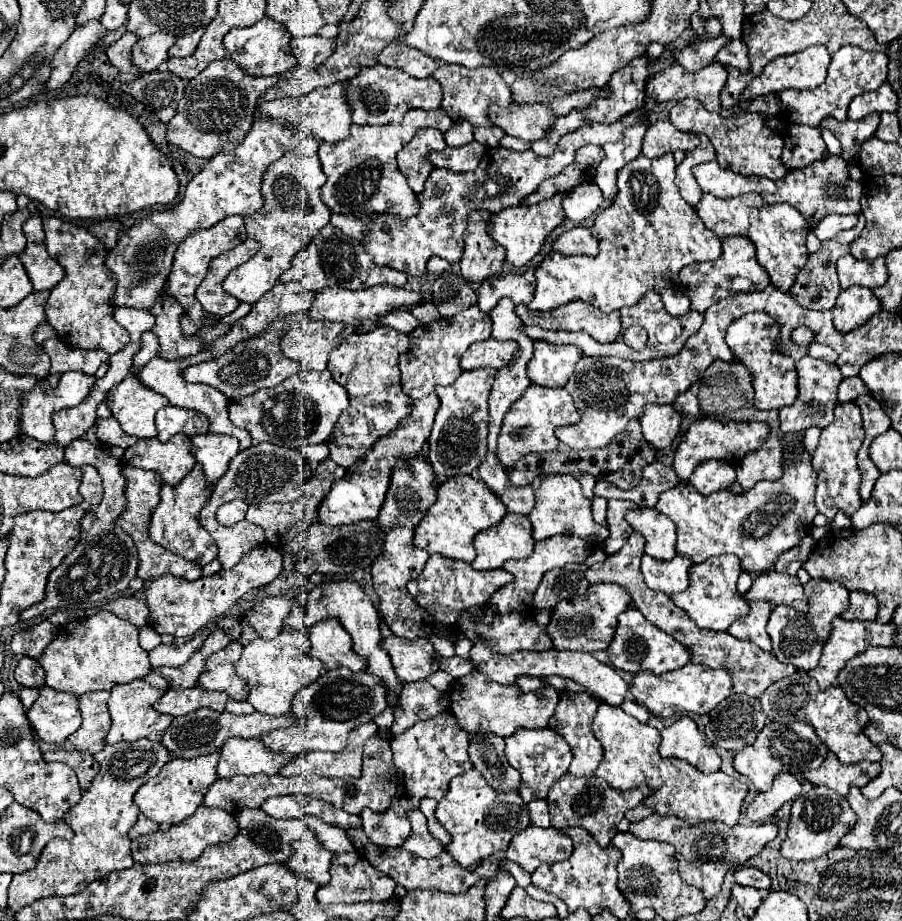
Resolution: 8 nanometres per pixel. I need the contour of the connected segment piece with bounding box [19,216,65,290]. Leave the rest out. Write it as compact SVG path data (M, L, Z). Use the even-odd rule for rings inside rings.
M31 216L23 224L23 234L27 238L27 248L19 254L19 258L25 264L29 280L33 284L33 290L55 288L65 274L63 274L63 266L47 254L41 218Z

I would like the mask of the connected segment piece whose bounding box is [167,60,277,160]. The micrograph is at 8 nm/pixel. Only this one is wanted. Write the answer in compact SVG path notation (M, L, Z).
M231 60L209 64L201 74L187 82L177 114L167 124L167 140L205 160L213 158L217 152L233 152L253 124L257 100L275 82L277 76L249 76Z

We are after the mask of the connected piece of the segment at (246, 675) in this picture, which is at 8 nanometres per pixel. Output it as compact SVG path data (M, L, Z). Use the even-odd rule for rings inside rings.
M301 630L281 632L273 640L251 640L243 648L243 656L237 662L237 674L247 682L249 688L247 702L251 702L255 710L273 716L289 714L297 692L317 680L317 676L321 676L321 668L321 662L309 656L307 632Z

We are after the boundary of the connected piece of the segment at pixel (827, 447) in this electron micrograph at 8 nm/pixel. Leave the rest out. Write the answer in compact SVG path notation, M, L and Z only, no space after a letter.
M853 402L839 404L835 408L835 420L829 424L819 438L817 450L813 454L813 468L819 476L817 480L817 494L815 494L815 504L817 510L831 522L837 512L853 514L859 510L863 504L859 498L859 482L861 482L861 472L857 468L857 452L863 442L863 428L861 428L861 410Z

